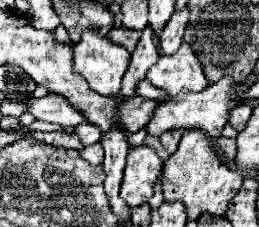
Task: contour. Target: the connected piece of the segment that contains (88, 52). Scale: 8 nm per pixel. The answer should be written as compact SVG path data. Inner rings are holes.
M87 28L87 32L81 34L81 42L75 44L73 54L75 54L75 64L73 64L75 72L89 82L89 88L93 92L99 92L101 96L115 96L115 98L119 96L121 80L123 80L123 74L127 72L129 58L131 58L127 48L111 42L109 36L101 34L97 28Z

